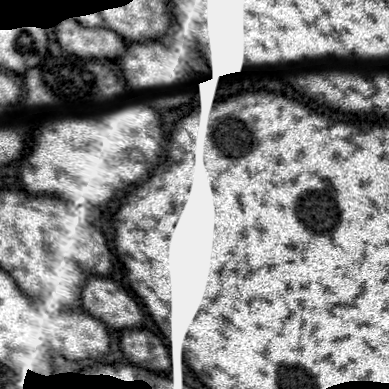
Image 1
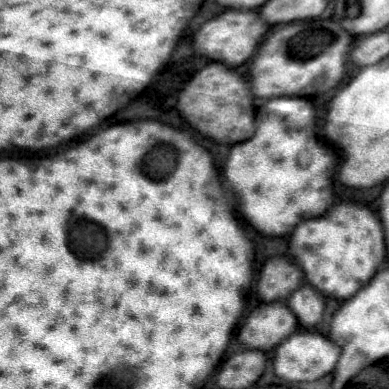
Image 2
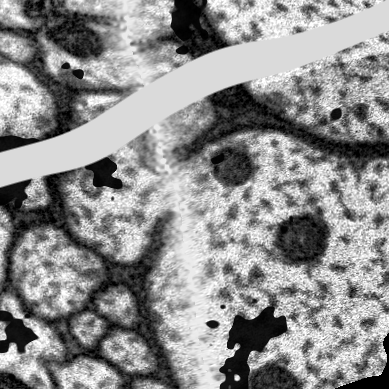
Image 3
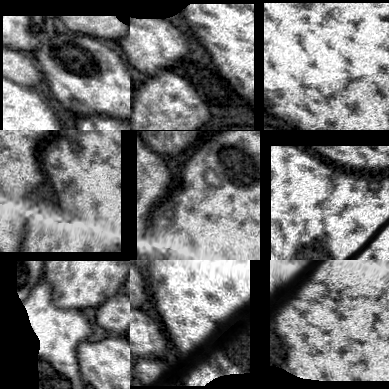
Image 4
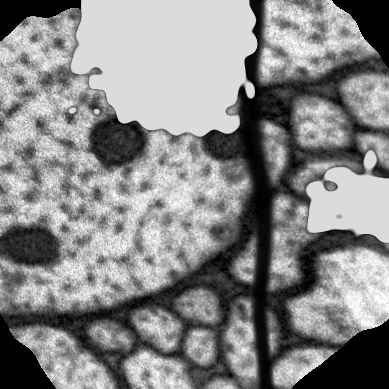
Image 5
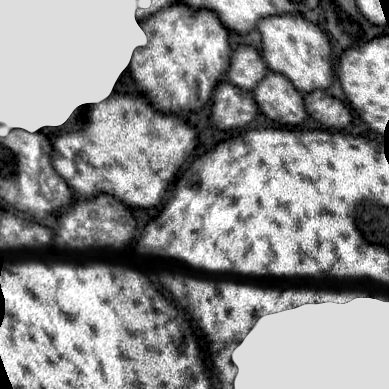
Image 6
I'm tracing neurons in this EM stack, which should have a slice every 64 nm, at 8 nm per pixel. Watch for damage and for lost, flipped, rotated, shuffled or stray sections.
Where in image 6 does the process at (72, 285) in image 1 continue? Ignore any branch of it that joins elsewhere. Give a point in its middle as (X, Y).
(248, 67)

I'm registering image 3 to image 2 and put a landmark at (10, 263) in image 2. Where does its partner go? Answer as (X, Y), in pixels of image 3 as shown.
(380, 266)

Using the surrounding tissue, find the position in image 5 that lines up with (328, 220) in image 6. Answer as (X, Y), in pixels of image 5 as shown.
(82, 233)

